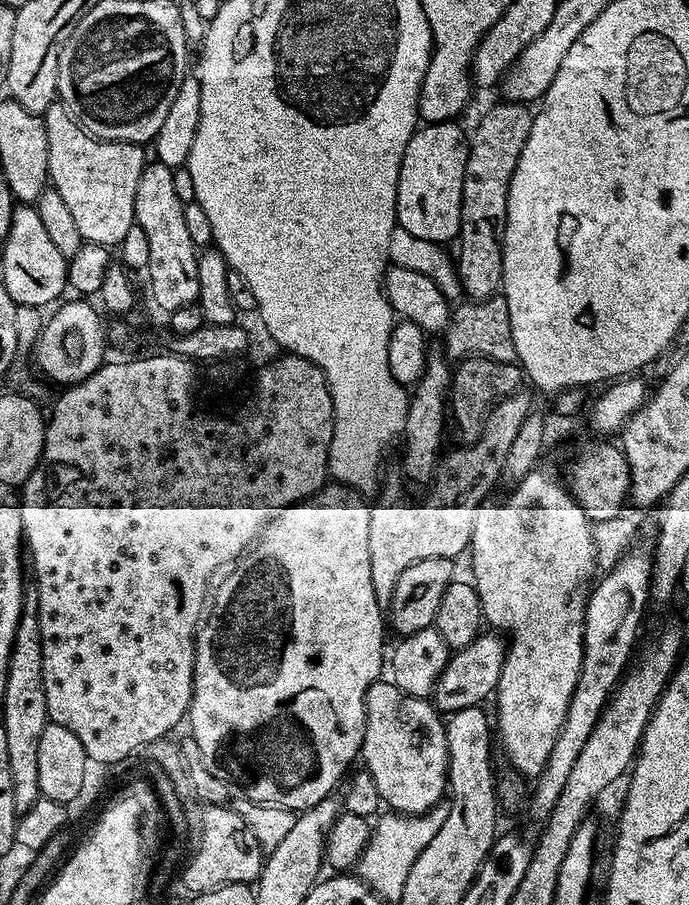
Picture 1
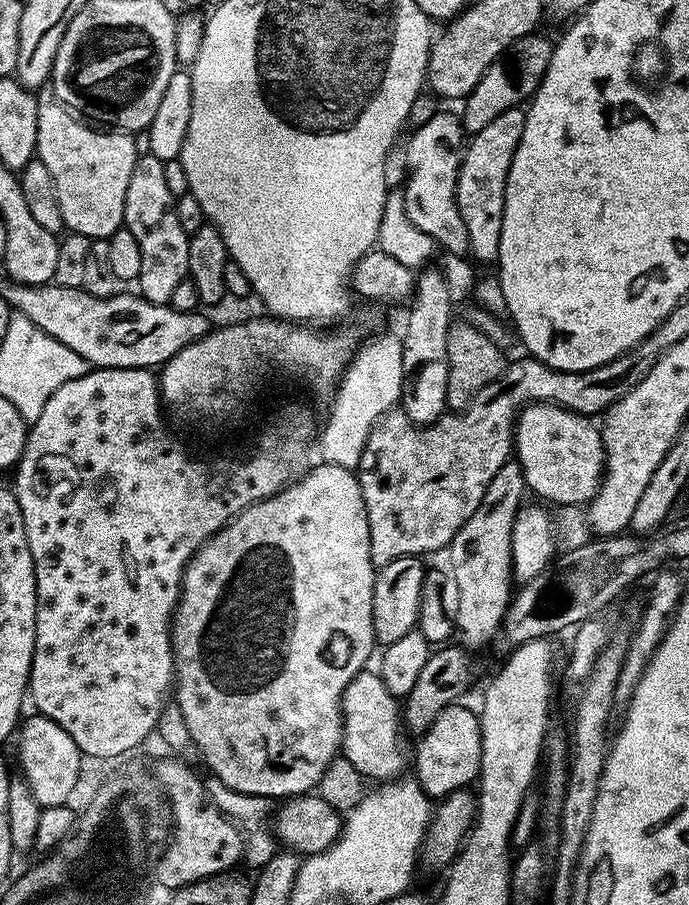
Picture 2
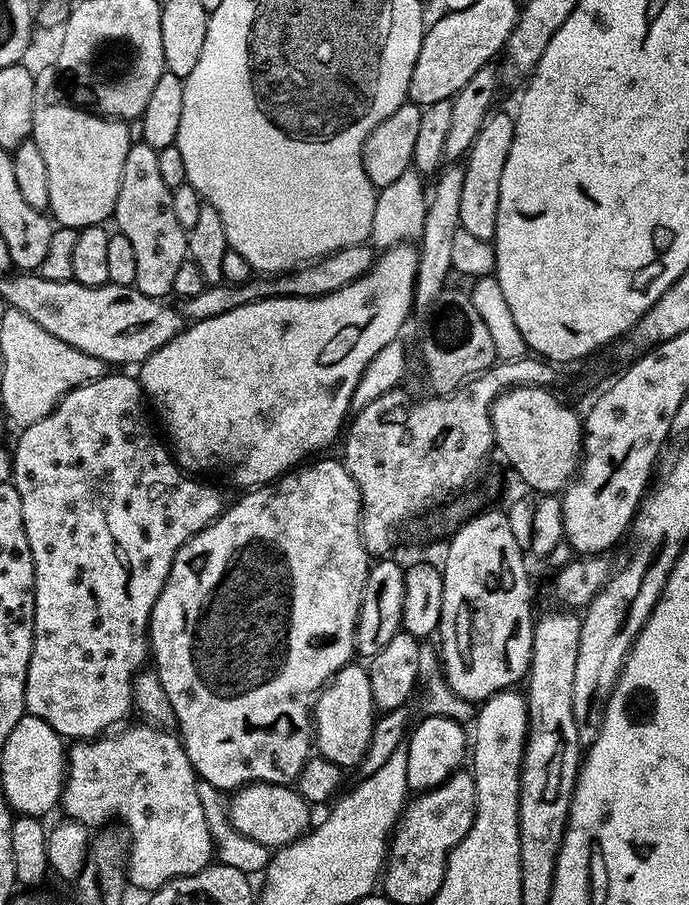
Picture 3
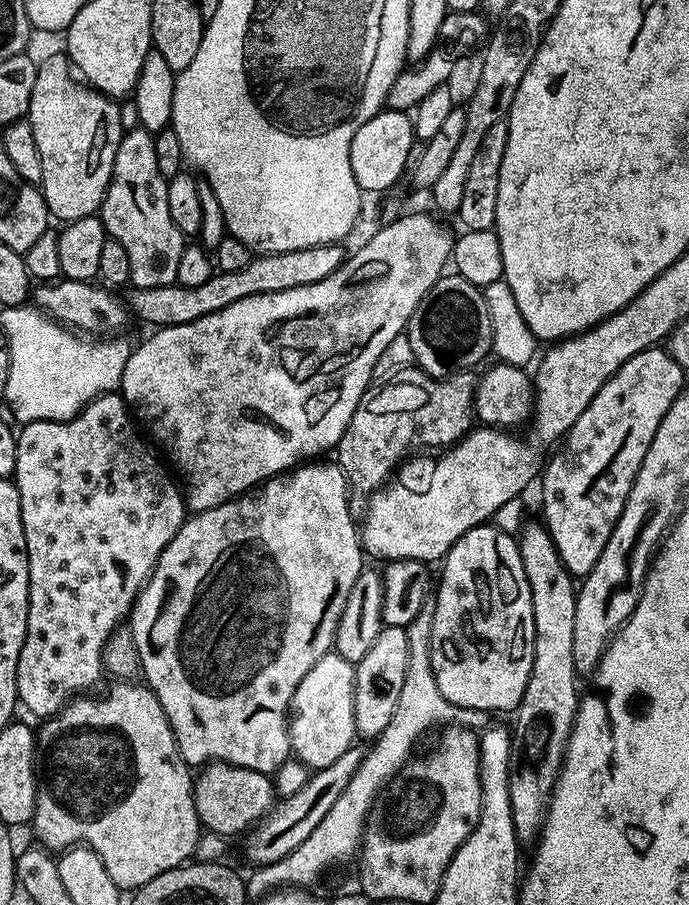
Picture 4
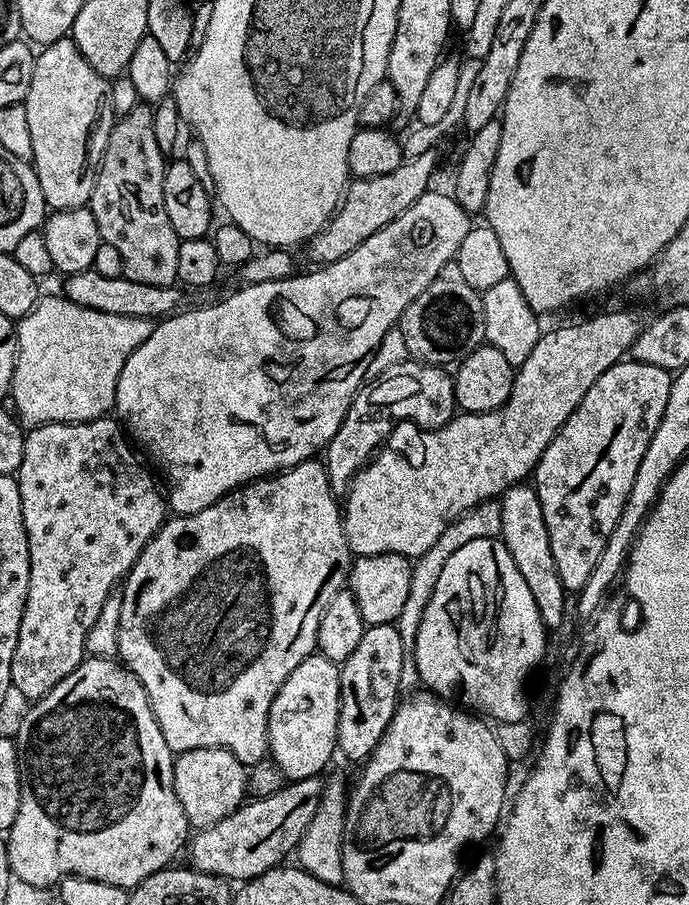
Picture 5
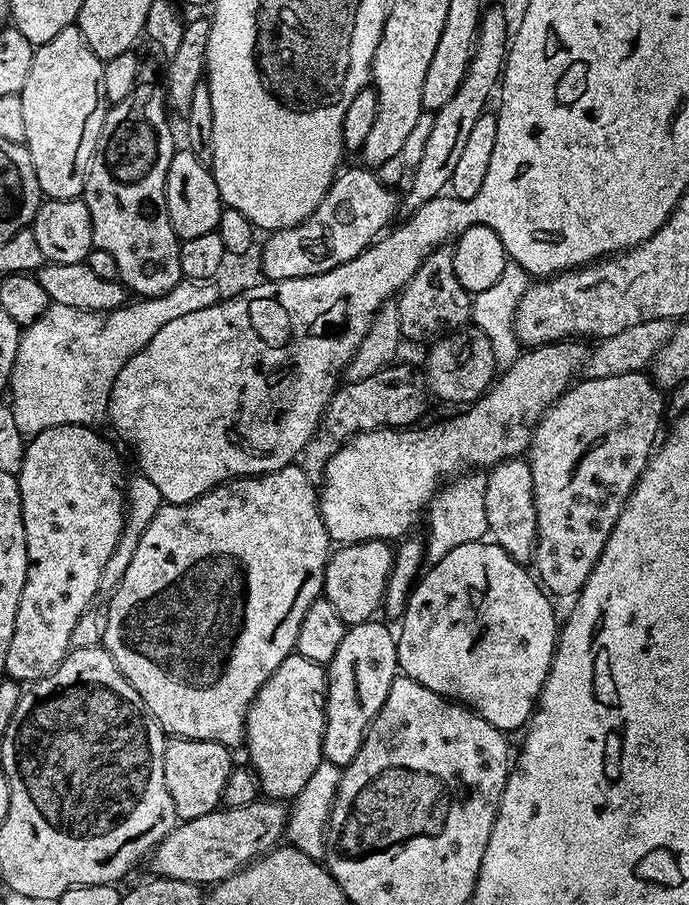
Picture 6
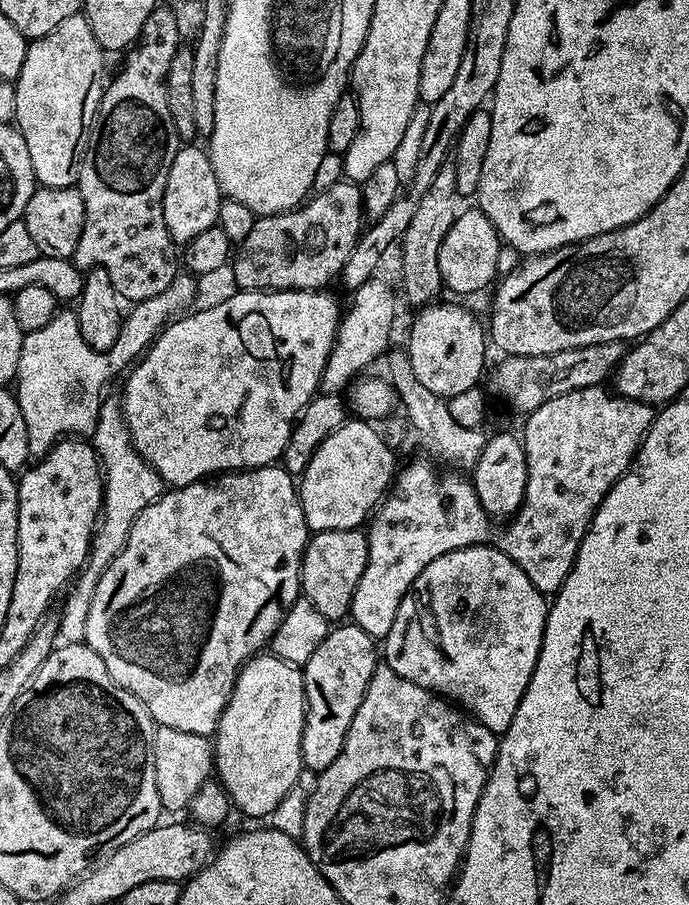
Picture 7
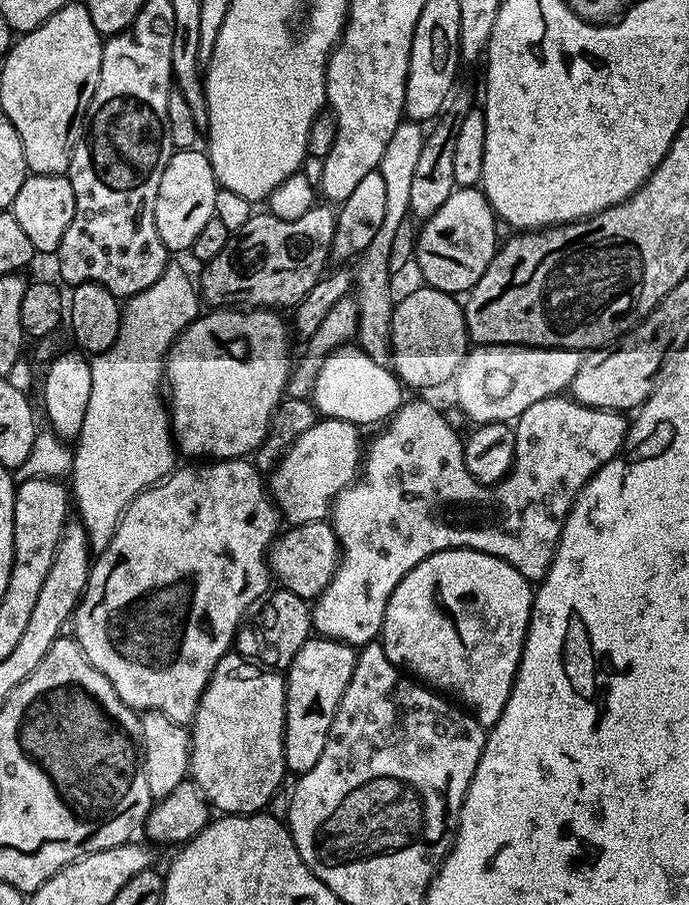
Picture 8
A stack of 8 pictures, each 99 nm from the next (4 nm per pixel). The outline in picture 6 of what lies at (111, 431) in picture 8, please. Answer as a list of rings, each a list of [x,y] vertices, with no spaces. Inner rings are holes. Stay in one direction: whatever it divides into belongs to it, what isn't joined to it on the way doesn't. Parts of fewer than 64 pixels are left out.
[[[142,474],[129,479],[126,484],[126,515],[124,518],[124,529],[118,538],[118,546],[114,546],[114,552],[106,561],[106,566],[102,566],[102,578],[98,578],[98,590],[96,597],[82,610],[82,618],[74,625],[72,634],[72,648],[95,648],[103,641],[106,632],[106,614],[108,613],[108,603],[114,596],[114,590],[118,588],[118,582],[122,582],[122,574],[130,566],[130,561],[134,559],[134,550],[138,550],[138,542],[142,542],[142,534],[146,534],[146,526],[150,526],[150,518],[158,514],[161,504],[164,503],[162,494],[158,494],[158,489],[154,487],[154,482]]]

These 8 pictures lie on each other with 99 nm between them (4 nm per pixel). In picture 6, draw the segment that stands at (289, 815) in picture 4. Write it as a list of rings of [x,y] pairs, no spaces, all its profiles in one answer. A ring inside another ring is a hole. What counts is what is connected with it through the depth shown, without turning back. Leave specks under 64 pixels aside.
[[[257,798],[248,805],[221,806],[202,818],[181,820],[149,857],[151,873],[161,879],[215,886],[281,843],[289,809],[279,800]]]

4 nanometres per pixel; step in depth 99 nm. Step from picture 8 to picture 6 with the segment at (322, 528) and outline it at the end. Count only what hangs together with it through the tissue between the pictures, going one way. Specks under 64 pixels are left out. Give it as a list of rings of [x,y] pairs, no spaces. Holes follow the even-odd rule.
[[[386,540],[345,544],[337,547],[329,555],[328,565],[324,571],[322,596],[330,602],[330,606],[334,606],[334,610],[338,612],[338,618],[342,618],[346,626],[364,624],[381,611],[384,591],[388,585],[388,575],[392,569],[393,555],[393,549]]]

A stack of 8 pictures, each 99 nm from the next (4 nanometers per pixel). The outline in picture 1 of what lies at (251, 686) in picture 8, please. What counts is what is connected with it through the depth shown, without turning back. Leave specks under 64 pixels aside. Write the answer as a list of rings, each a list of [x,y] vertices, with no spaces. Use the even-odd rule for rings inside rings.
[[[381,678],[370,686],[366,694],[366,730],[360,747],[363,767],[377,787],[381,801],[389,804],[396,814],[419,816],[435,808],[446,796],[448,783],[448,747],[446,746],[446,724],[435,703],[427,699],[406,694],[397,684]]]

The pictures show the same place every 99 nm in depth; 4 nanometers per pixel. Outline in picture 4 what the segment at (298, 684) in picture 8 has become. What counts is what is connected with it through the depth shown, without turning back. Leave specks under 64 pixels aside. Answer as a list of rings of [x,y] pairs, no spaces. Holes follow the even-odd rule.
[[[385,627],[374,638],[374,646],[366,653],[362,662],[354,665],[354,722],[361,737],[375,738],[387,732],[394,706],[398,706],[398,694],[402,690],[402,681],[406,679],[406,658],[410,649],[406,646],[406,628]]]

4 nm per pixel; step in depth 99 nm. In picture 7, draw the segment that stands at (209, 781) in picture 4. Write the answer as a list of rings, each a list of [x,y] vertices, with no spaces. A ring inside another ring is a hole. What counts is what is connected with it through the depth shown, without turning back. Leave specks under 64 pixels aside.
[[[157,727],[154,738],[154,778],[158,786],[160,807],[165,813],[184,812],[214,772],[214,744],[209,737],[190,734],[186,730]]]

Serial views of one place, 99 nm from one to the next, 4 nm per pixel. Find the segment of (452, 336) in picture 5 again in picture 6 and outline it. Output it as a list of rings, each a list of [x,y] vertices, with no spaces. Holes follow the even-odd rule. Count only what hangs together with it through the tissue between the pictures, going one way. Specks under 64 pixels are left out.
[[[451,247],[433,248],[424,257],[414,278],[410,278],[407,286],[400,289],[395,303],[398,306],[398,322],[402,326],[402,337],[405,341],[435,342],[442,336],[461,331],[471,321],[473,297],[459,282],[452,256]]]

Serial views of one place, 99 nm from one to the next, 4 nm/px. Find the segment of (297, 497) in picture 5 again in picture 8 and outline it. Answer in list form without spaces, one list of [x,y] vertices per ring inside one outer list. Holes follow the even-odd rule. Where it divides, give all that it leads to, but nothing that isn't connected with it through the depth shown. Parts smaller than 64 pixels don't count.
[[[251,459],[214,460],[189,464],[192,464],[189,468],[177,467],[160,483],[153,484],[142,494],[135,496],[130,506],[126,506],[114,530],[114,538],[110,538],[110,546],[106,546],[106,550],[102,550],[92,561],[92,573],[88,575],[80,604],[74,613],[76,643],[79,644],[91,664],[98,670],[102,670],[102,674],[106,674],[110,686],[114,686],[118,698],[122,698],[127,708],[144,712],[161,712],[166,714],[166,718],[185,726],[191,725],[192,719],[196,717],[198,702],[210,678],[216,672],[218,662],[223,656],[227,656],[233,647],[236,632],[247,617],[244,615],[247,614],[248,607],[256,599],[259,601],[269,591],[270,569],[266,557],[268,549],[272,547],[273,540],[282,528],[282,517],[277,509],[276,501],[266,491],[265,477]]]

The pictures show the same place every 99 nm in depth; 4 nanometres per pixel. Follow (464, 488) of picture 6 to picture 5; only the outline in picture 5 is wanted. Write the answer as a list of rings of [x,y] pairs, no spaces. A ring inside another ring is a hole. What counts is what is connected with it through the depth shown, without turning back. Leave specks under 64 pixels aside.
[[[481,502],[470,511],[455,517],[449,523],[448,528],[426,554],[415,557],[412,566],[412,577],[410,578],[410,598],[406,598],[406,606],[402,606],[402,614],[396,620],[395,626],[398,634],[402,638],[402,646],[405,650],[411,650],[414,646],[414,638],[418,634],[418,622],[422,622],[422,610],[426,610],[426,602],[430,602],[430,594],[434,594],[434,585],[442,575],[442,566],[446,566],[446,561],[450,559],[450,554],[457,550],[462,550],[466,542],[474,542],[478,538],[497,539],[502,530],[502,514],[499,503]]]

